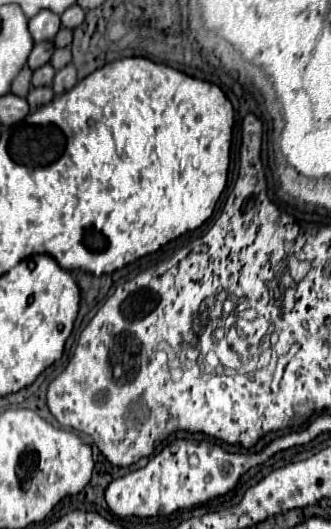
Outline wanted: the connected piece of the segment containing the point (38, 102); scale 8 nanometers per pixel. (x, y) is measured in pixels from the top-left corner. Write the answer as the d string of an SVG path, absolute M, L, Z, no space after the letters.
M33 87L33 89L29 91L29 95L27 95L27 103L31 105L31 109L37 109L37 107L41 107L41 105L51 103L51 99L53 99L51 87Z

